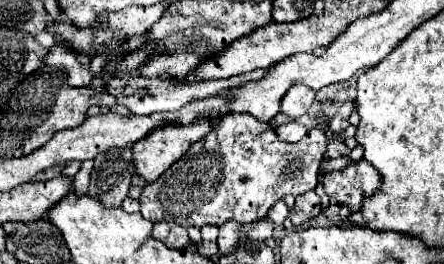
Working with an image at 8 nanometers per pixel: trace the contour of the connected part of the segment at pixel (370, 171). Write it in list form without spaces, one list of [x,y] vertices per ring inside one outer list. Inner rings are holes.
[[[359,159],[345,169],[329,171],[323,177],[325,193],[329,195],[329,207],[325,215],[337,227],[353,227],[347,217],[361,209],[361,203],[379,189],[379,173],[373,165]]]

